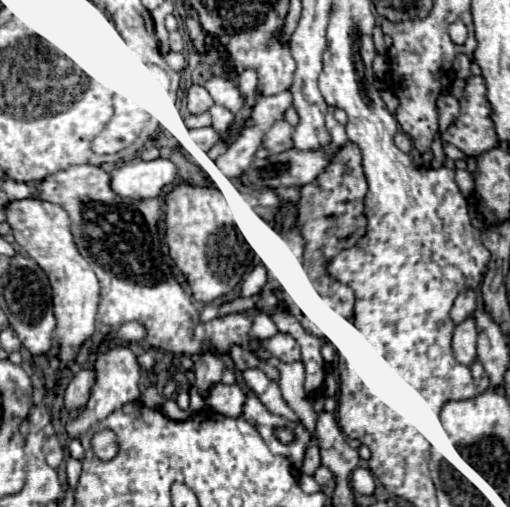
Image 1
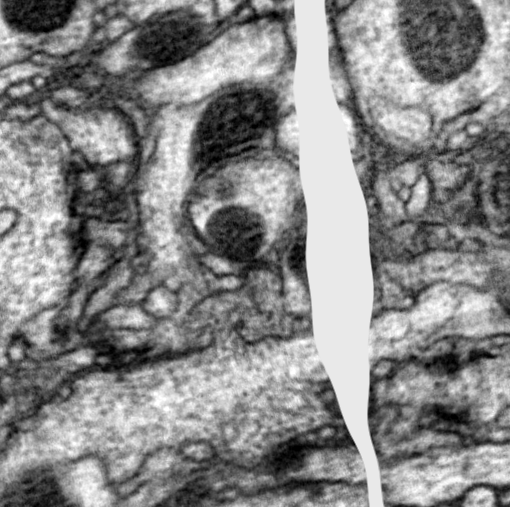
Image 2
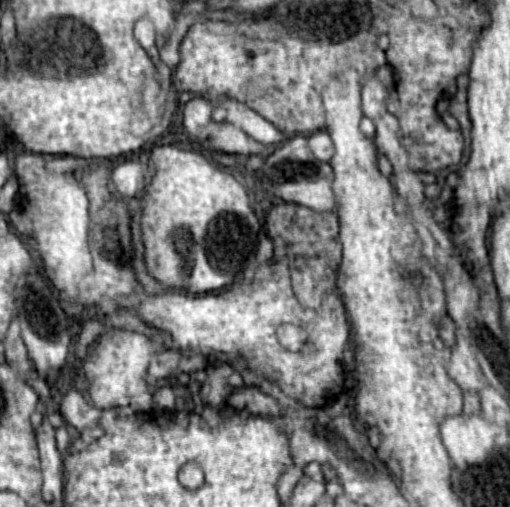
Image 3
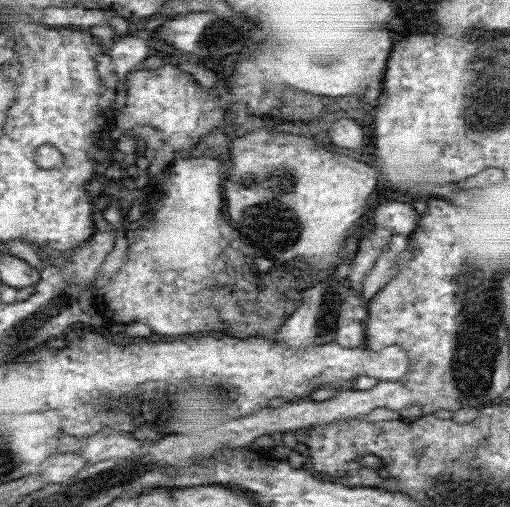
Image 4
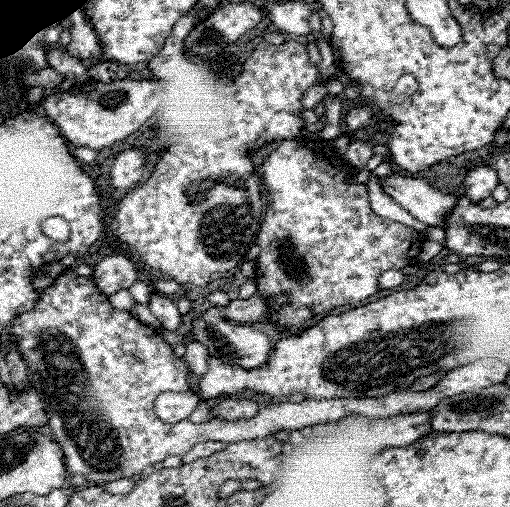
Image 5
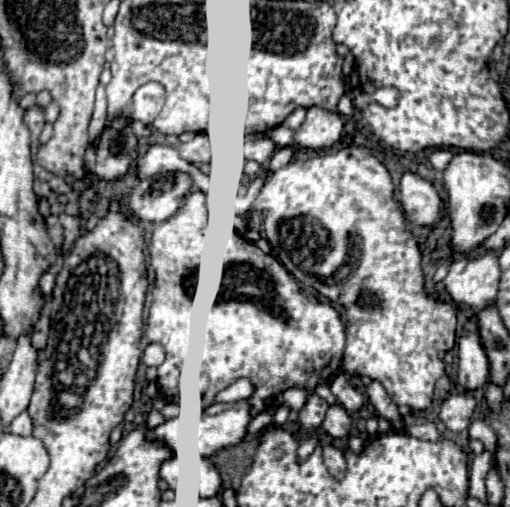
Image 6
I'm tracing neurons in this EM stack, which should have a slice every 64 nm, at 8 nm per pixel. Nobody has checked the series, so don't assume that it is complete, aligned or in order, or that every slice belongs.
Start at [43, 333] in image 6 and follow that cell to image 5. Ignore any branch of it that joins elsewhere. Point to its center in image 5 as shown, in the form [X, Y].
[425, 383]

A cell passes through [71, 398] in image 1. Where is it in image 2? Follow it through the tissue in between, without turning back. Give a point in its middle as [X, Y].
[69, 96]

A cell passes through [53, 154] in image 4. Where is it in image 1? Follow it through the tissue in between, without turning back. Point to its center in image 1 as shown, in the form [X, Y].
[183, 499]

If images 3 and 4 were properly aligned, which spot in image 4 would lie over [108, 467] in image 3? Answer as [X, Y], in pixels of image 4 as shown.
[67, 75]

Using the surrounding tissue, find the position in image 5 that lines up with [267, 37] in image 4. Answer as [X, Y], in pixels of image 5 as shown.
[159, 58]

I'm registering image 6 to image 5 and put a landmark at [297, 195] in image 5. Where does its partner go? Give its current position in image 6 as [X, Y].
[297, 322]

